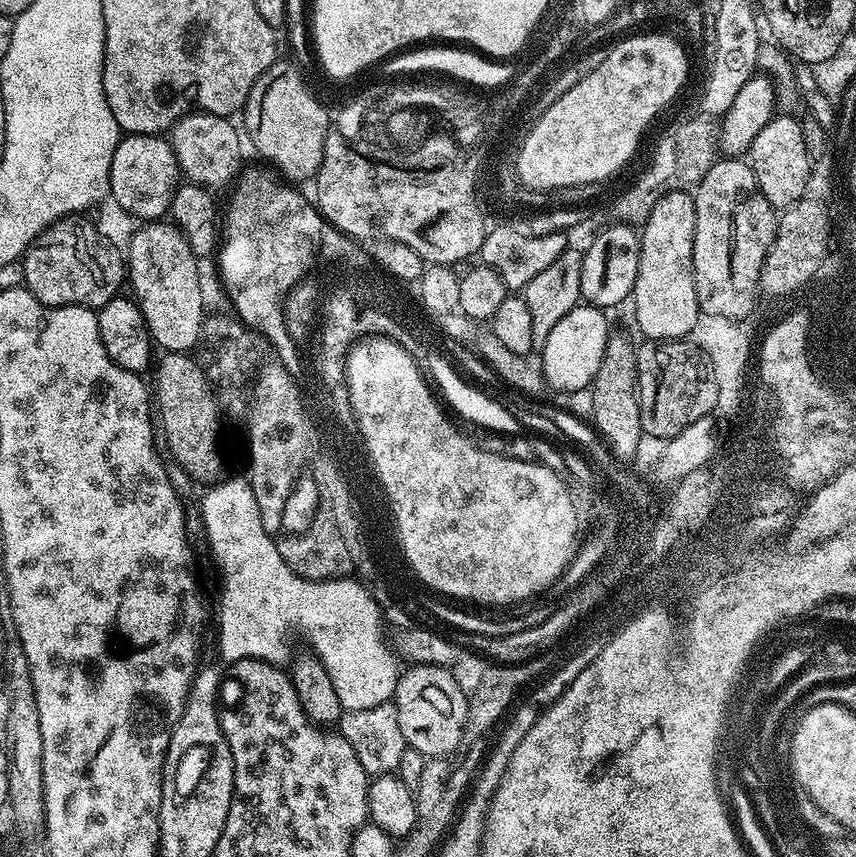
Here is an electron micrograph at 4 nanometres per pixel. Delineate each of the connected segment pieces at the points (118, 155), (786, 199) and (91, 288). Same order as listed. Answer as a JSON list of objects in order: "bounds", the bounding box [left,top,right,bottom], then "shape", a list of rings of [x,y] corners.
[{"bounds":[110,134,178,222],"shape":[[[128,134],[120,141],[120,145],[114,150],[114,158],[110,162],[110,196],[113,201],[126,210],[129,215],[140,222],[156,222],[160,216],[172,207],[172,195],[178,187],[178,167],[171,143],[163,135],[137,136]]]},{"bounds":[746,115,814,208],"shape":[[[773,115],[768,124],[758,130],[758,138],[754,138],[746,159],[754,170],[758,190],[762,190],[772,208],[791,208],[799,204],[809,191],[814,176],[814,161],[806,150],[806,138],[802,138],[802,126],[797,117]]]},{"bounds":[22,214,126,310],"shape":[[[80,214],[63,216],[61,220],[54,221],[43,234],[24,251],[22,263],[24,265],[23,287],[34,294],[43,304],[51,308],[77,304],[83,308],[98,310],[106,302],[110,302],[121,291],[120,283],[126,280],[126,260],[115,248],[113,241],[106,238],[105,233],[92,220],[83,220]]]}]

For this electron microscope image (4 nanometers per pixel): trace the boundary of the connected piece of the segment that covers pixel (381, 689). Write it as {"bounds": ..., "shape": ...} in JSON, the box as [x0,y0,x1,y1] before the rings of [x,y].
{"bounds":[198,475,398,710],"shape":[[[243,475],[236,476],[233,480],[227,478],[221,479],[219,482],[213,483],[212,488],[198,504],[198,511],[203,520],[203,535],[208,535],[208,544],[212,547],[212,556],[216,559],[216,564],[220,567],[220,656],[227,662],[235,662],[245,658],[250,660],[266,660],[269,662],[280,662],[284,656],[284,631],[291,624],[297,624],[302,631],[308,635],[311,651],[319,656],[321,664],[330,674],[330,682],[334,682],[334,694],[338,694],[338,702],[341,709],[344,710],[362,710],[370,707],[376,707],[379,704],[386,703],[393,699],[396,693],[396,682],[398,679],[397,657],[389,648],[389,645],[380,641],[380,613],[382,608],[377,604],[371,594],[359,583],[355,578],[335,578],[327,580],[307,580],[298,573],[297,569],[292,568],[288,564],[285,553],[276,549],[274,541],[268,537],[268,532],[264,529],[265,517],[260,514],[258,502],[254,498],[254,490],[248,484],[247,479]]]}

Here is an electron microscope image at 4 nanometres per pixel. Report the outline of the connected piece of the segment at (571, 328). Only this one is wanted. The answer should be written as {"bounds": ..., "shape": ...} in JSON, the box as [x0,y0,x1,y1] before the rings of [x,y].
{"bounds":[540,303,610,392],"shape":[[[581,303],[554,330],[550,330],[550,338],[546,338],[544,351],[540,353],[544,367],[544,383],[556,392],[580,392],[589,387],[592,379],[598,374],[598,366],[602,366],[602,354],[606,350],[606,342],[610,335],[608,320],[603,311],[592,305]]]}

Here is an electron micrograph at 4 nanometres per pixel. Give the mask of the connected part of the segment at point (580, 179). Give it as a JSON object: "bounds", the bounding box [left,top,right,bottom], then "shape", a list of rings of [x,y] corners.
{"bounds":[517,34,690,194],"shape":[[[632,34],[627,38],[621,39],[619,42],[613,43],[611,47],[608,48],[608,57],[606,58],[606,62],[602,62],[602,66],[598,66],[598,70],[594,70],[594,74],[590,74],[590,78],[582,78],[582,82],[578,82],[578,86],[572,87],[570,90],[566,90],[566,94],[562,94],[562,98],[558,98],[558,102],[554,102],[554,106],[550,106],[545,112],[539,113],[538,119],[540,121],[537,122],[536,125],[533,126],[532,129],[528,132],[528,137],[523,137],[523,144],[520,148],[520,153],[517,158],[517,174],[521,176],[521,180],[524,183],[525,187],[528,190],[534,190],[537,188],[538,191],[544,192],[544,194],[551,193],[553,189],[560,189],[566,187],[578,187],[582,183],[596,183],[600,184],[604,182],[604,179],[607,176],[612,176],[616,171],[619,170],[620,167],[623,166],[624,163],[627,162],[628,159],[631,158],[632,155],[637,154],[638,149],[641,147],[641,143],[636,141],[636,132],[640,132],[640,128],[644,128],[644,120],[648,120],[648,116],[652,116],[652,112],[656,112],[656,108],[660,108],[660,105],[664,105],[665,100],[668,100],[668,96],[672,96],[673,92],[676,92],[677,85],[680,85],[682,78],[689,78],[690,70],[688,70],[688,56],[684,53],[684,48],[679,44],[678,41],[675,40],[672,36],[636,36],[640,34]]]}

